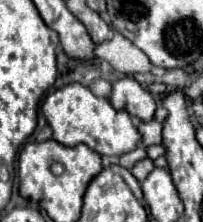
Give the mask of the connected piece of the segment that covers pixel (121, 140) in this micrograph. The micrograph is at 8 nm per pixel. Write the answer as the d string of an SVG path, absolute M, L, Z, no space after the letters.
M70 83L50 93L42 103L42 113L54 131L52 139L66 147L84 143L92 151L110 157L110 155L124 155L136 149L140 143L140 133L134 129L130 115L124 111L116 111L108 99L96 97L88 87L80 83Z

